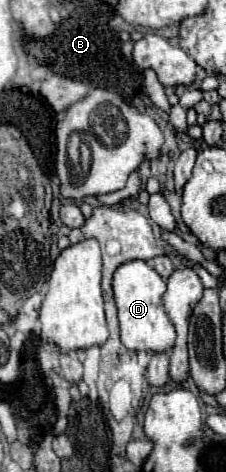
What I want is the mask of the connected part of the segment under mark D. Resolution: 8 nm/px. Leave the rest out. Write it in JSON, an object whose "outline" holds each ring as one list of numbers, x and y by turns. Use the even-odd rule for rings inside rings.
{"outline":[[132,261,116,269,112,289,118,307,122,345,132,351,148,351,148,353,170,351,176,341,176,331,174,323,170,321,162,305,162,295,166,293,164,279,146,261]]}

